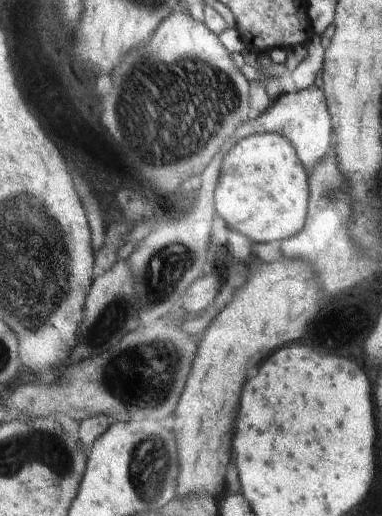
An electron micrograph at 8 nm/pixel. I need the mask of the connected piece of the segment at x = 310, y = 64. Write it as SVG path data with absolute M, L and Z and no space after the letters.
M313 33L308 47L308 57L292 73L292 78L301 92L315 86L318 72L323 69L325 63L325 49L321 45L321 36Z

